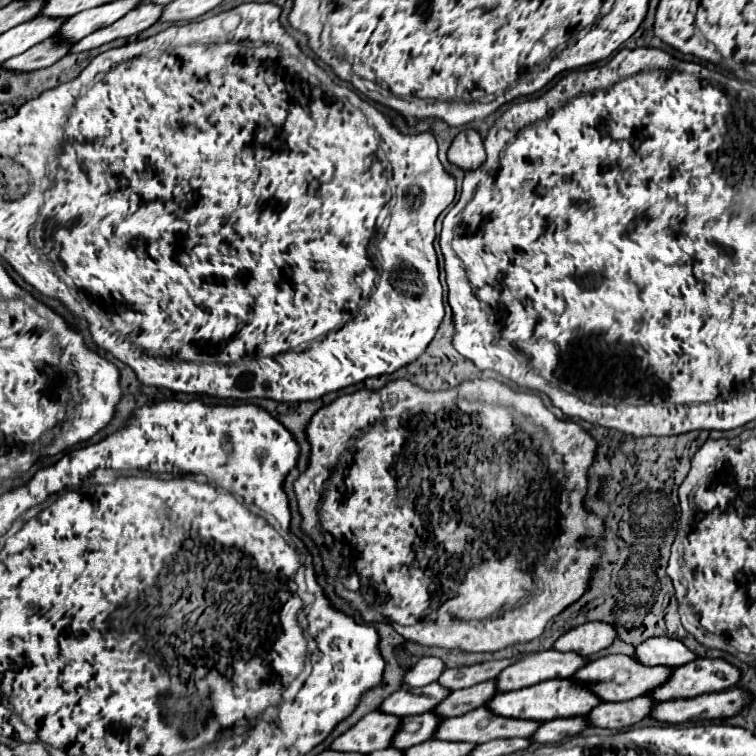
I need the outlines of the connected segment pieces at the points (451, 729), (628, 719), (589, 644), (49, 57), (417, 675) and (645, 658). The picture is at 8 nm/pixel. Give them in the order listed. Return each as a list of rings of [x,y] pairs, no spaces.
[[[482,706],[472,710],[470,714],[442,720],[432,738],[446,742],[484,744],[496,738],[528,738],[538,726],[540,722],[534,720],[514,720],[496,716]]]
[[[648,696],[624,700],[624,702],[600,702],[596,710],[590,710],[588,724],[598,728],[610,728],[620,730],[638,724],[642,718],[646,718],[656,702]]]
[[[588,622],[584,626],[572,628],[566,634],[562,634],[554,642],[554,650],[576,652],[586,658],[608,648],[614,642],[614,638],[616,638],[616,632],[612,626],[606,626],[604,622]]]
[[[48,38],[36,46],[32,46],[30,50],[26,50],[24,54],[18,54],[10,60],[4,62],[4,70],[12,70],[12,72],[32,72],[38,68],[46,68],[52,62],[60,60],[62,56],[68,54],[70,44],[62,44],[58,46],[56,40]]]
[[[420,658],[420,662],[416,662],[416,666],[408,670],[408,674],[404,674],[404,684],[408,688],[420,688],[432,684],[436,682],[442,670],[444,670],[444,662],[440,658]]]
[[[658,636],[658,638],[648,638],[646,642],[638,644],[634,658],[636,662],[644,666],[678,668],[696,660],[696,654],[692,654],[680,640]]]

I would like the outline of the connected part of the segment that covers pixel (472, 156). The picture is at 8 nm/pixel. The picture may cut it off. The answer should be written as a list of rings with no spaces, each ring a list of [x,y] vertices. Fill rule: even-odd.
[[[476,130],[460,132],[448,150],[450,164],[458,166],[464,172],[478,170],[480,164],[484,164],[484,158],[486,158],[486,152],[482,146],[482,138]]]

